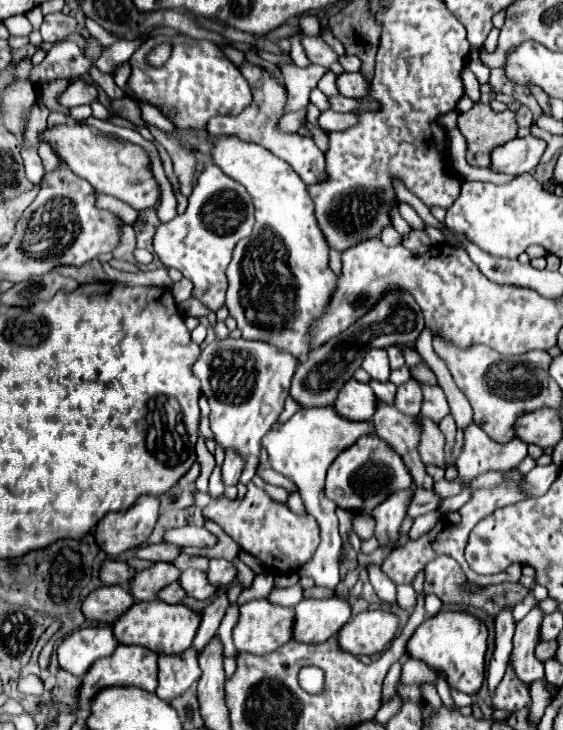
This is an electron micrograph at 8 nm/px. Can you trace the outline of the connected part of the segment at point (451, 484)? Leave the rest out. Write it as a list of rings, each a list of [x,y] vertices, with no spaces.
[[[442,479],[434,485],[434,491],[440,493],[440,497],[452,497],[452,495],[456,495],[456,491],[462,491],[462,483],[460,483],[460,479],[452,479],[452,481]]]

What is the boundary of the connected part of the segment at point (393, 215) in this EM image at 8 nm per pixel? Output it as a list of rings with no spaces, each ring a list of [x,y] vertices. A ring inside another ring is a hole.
[[[394,205],[392,207],[392,211],[390,211],[390,219],[392,221],[392,226],[402,235],[406,235],[411,231],[411,227],[408,225],[406,221],[401,217],[398,205]]]

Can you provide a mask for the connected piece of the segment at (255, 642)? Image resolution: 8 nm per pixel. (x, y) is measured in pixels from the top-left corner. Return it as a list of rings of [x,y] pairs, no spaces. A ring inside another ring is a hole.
[[[252,599],[240,605],[240,617],[234,625],[232,639],[238,653],[252,653],[252,655],[266,655],[276,651],[282,643],[292,639],[292,625],[294,625],[294,609],[272,605],[266,599]]]

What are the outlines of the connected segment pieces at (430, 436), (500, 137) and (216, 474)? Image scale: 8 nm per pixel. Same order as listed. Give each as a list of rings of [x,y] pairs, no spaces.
[[[422,417],[422,439],[420,439],[420,457],[426,465],[436,465],[446,469],[446,453],[444,453],[444,433],[436,423]]]
[[[474,103],[470,111],[458,115],[458,129],[468,141],[468,163],[488,167],[492,147],[514,139],[518,125],[512,111],[496,113],[490,105]]]
[[[214,467],[212,475],[210,475],[210,495],[220,497],[222,493],[224,493],[224,485],[220,481],[220,467]]]

